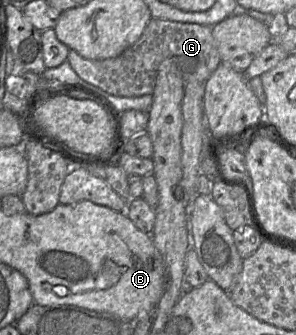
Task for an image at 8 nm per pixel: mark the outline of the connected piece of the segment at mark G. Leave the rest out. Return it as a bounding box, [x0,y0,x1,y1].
[67,17,221,97]

